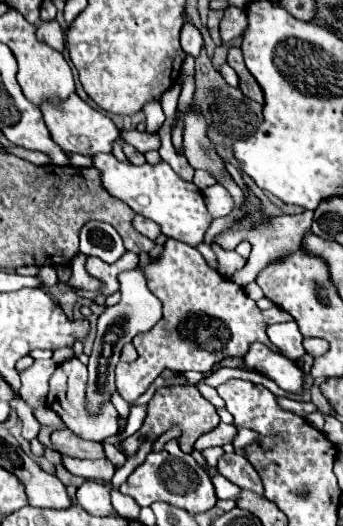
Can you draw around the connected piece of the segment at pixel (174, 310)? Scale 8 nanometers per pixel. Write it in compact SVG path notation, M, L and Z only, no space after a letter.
M176 239L166 241L158 263L150 263L146 267L146 277L150 291L164 305L164 315L156 323L156 327L152 327L152 331L140 333L132 341L138 351L138 359L132 363L116 365L116 387L120 397L128 405L134 405L136 399L144 395L144 391L164 369L178 373L206 373L224 357L242 357L248 351L250 343L270 343L266 329L272 323L292 321L292 315L280 311L280 307L272 307L268 311L258 309L258 305L244 293L240 285L236 285L228 277L222 277L194 247L188 247L186 243L180 243Z

